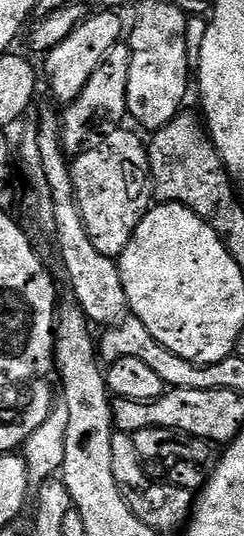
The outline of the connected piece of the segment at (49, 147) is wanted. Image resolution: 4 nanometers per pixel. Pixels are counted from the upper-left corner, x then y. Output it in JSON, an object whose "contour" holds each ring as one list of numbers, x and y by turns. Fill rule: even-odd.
{"contour":[[44,112,40,119,40,149,42,170,53,199,53,235,55,245,59,248,59,261,67,272,71,283,74,304,87,316,88,322,95,327,107,327,128,316,127,296,121,283,119,266,116,258,101,255,85,231,85,219,81,219,79,204,75,198,71,161,63,147,63,134,60,122,51,113],[99,325,99,326,98,326]]}

